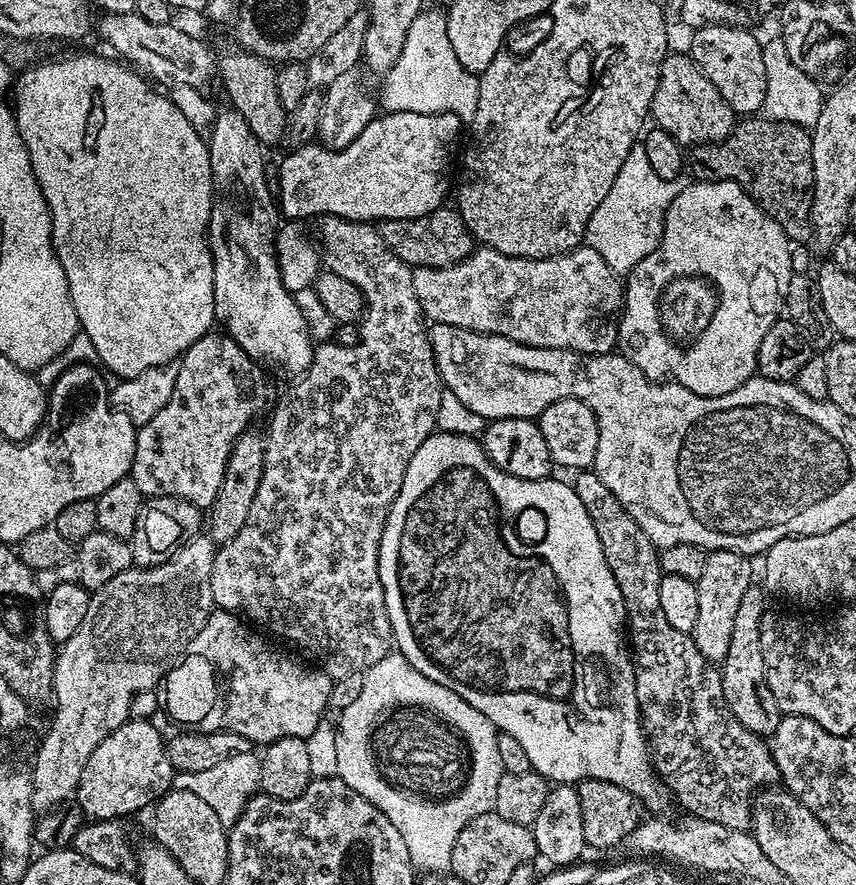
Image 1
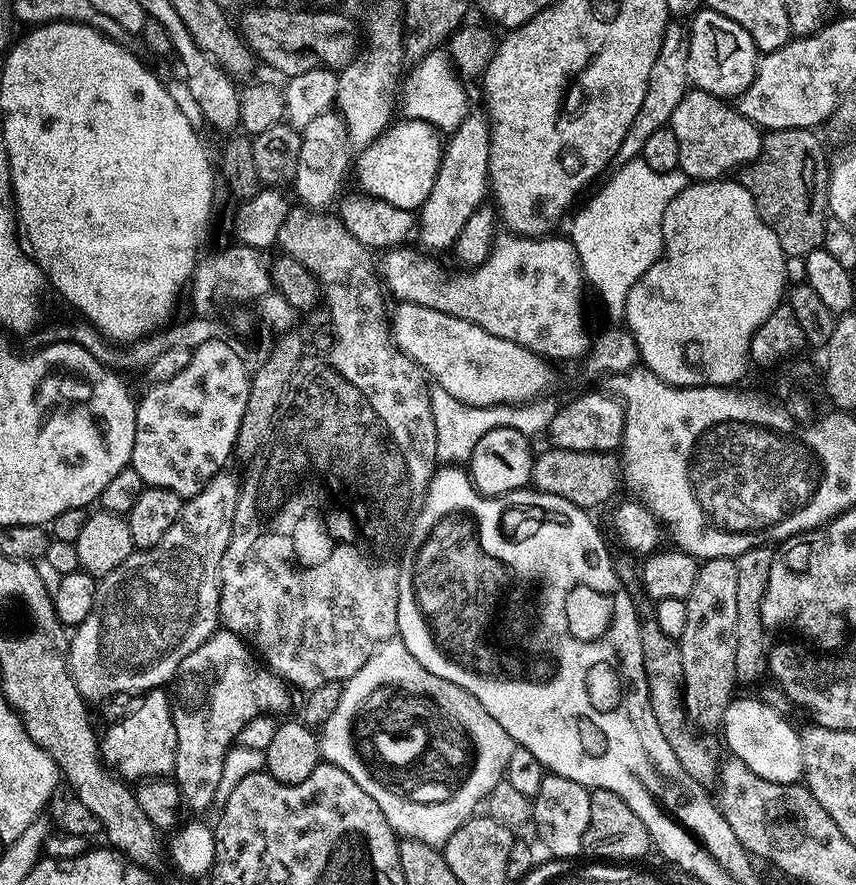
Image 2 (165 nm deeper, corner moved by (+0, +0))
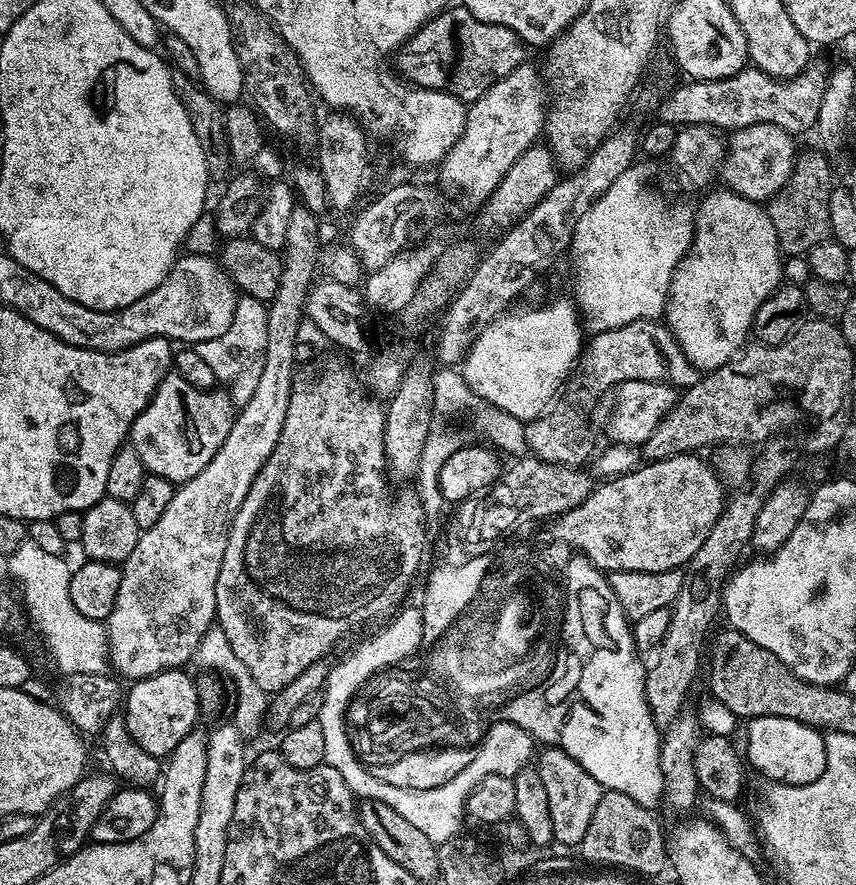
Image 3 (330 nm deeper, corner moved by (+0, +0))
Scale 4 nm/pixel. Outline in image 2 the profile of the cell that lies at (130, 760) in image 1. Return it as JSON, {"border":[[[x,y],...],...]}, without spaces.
{"border":[[[153,690],[143,693],[136,709],[126,718],[109,723],[108,733],[103,733],[100,741],[100,755],[105,764],[115,770],[125,781],[136,782],[143,778],[164,778],[176,766],[176,723],[172,721],[173,701],[168,701],[167,691]]]}

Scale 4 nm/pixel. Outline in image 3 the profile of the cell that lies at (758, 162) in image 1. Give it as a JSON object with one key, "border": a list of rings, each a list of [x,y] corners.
{"border":[[[801,151],[786,186],[774,193],[766,204],[768,217],[770,222],[774,222],[780,250],[785,257],[803,256],[818,246],[818,242],[826,242],[831,237],[829,191],[827,158],[820,152]]]}

